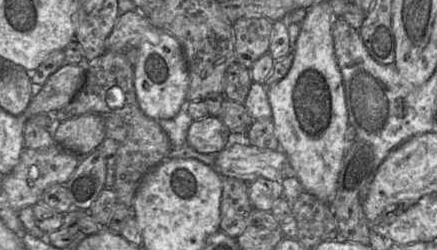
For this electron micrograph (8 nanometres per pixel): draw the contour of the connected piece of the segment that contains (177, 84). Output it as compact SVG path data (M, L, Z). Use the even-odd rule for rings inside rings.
M155 27L147 31L145 42L137 49L134 88L141 110L157 121L175 117L186 102L189 87L189 73L180 44L172 35Z

